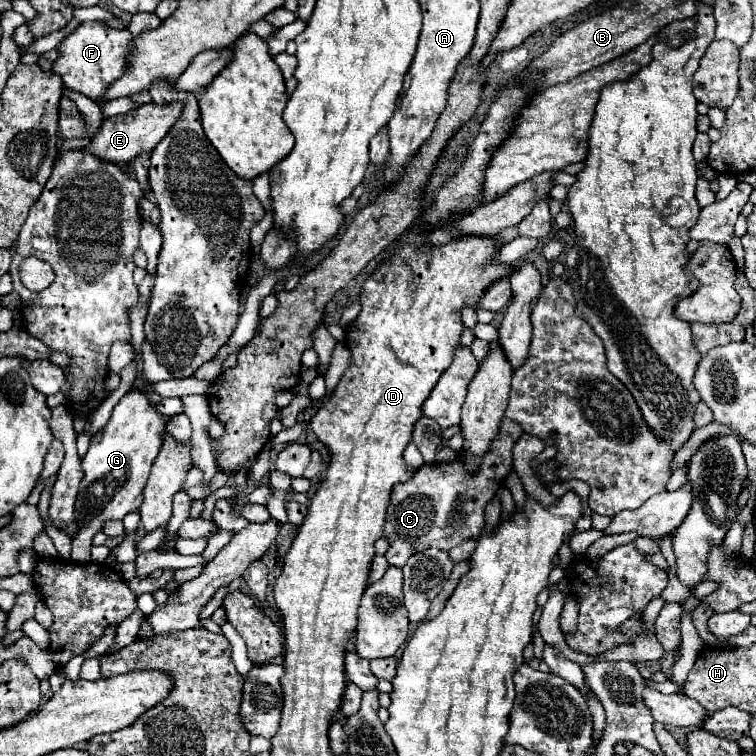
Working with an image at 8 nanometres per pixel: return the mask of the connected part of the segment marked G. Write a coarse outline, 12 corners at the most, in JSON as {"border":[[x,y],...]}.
{"border":[[141,391],[83,457],[71,561],[143,503],[165,417]]}

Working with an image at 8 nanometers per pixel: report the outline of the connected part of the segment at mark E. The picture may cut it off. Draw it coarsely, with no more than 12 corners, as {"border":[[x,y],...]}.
{"border":[[183,103],[107,117],[85,149],[131,161],[169,133]]}

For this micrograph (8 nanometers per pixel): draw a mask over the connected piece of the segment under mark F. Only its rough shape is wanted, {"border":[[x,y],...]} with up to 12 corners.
{"border":[[85,21],[53,71],[101,105],[127,71],[133,35]]}

